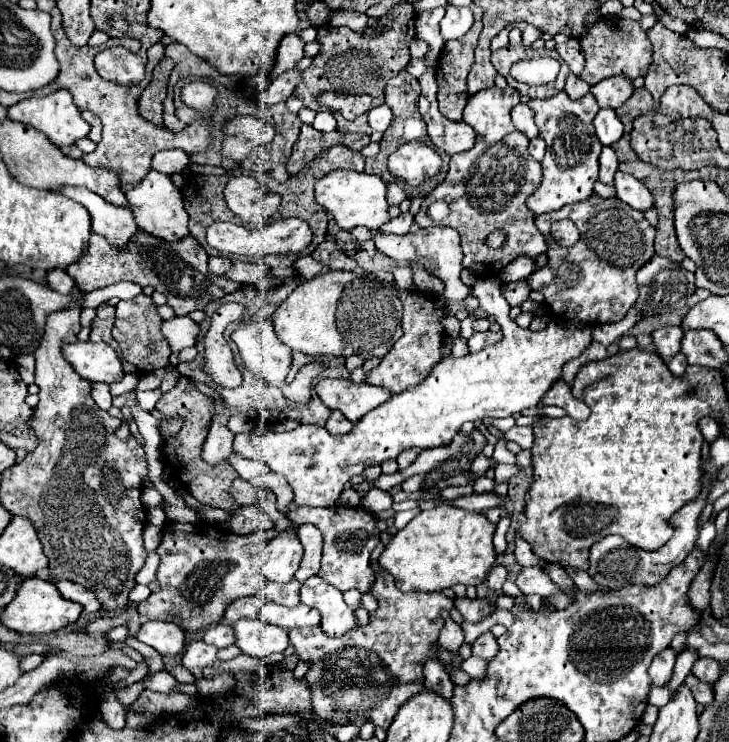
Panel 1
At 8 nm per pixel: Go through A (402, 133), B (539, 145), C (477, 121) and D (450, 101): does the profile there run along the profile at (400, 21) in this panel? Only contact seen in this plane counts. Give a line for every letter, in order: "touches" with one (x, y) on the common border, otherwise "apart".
A: touches (393, 75)
B: apart
C: apart
D: apart

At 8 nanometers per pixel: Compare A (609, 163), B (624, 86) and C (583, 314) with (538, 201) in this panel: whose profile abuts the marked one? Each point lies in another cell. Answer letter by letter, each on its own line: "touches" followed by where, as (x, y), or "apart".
A: touches (599, 163)
B: touches (595, 99)
C: touches (564, 205)

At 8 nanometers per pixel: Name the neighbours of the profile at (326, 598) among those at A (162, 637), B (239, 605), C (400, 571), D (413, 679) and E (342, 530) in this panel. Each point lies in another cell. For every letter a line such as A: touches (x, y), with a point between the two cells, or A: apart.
A: apart
B: apart
C: apart
D: touches (336, 636)
E: touches (330, 583)

